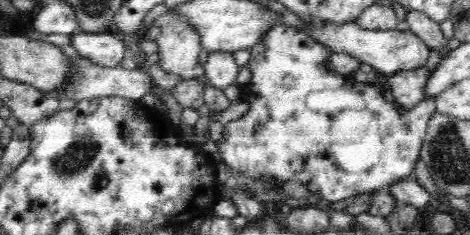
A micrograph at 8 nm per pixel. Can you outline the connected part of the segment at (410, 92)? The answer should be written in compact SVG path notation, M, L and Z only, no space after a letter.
M425 65L418 70L396 72L395 75L387 76L389 90L405 112L423 105L424 89L430 76L431 72Z

